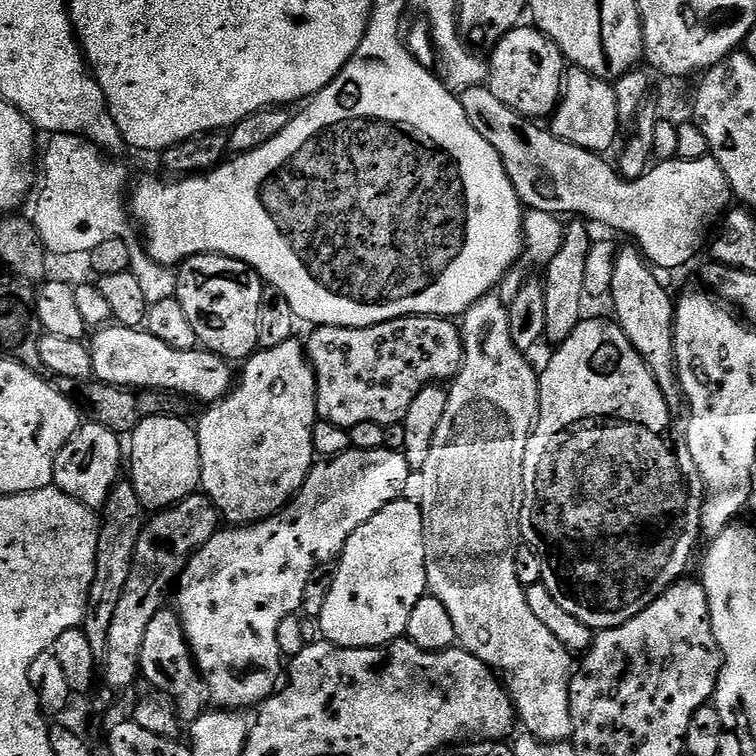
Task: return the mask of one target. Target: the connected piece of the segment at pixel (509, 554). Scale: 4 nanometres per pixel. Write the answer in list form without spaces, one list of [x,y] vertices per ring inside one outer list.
[[[489,294],[479,300],[470,310],[465,312],[462,323],[459,325],[461,336],[464,337],[464,364],[460,367],[460,373],[455,380],[451,381],[448,388],[448,401],[446,402],[446,414],[442,414],[442,422],[438,422],[438,434],[434,434],[434,442],[430,446],[430,458],[426,458],[422,475],[424,475],[424,500],[419,501],[424,519],[424,545],[426,546],[426,574],[428,575],[428,592],[436,596],[442,602],[442,606],[449,612],[453,619],[454,630],[459,647],[464,648],[470,654],[474,654],[484,661],[493,672],[502,677],[503,683],[512,693],[512,703],[516,706],[519,723],[524,723],[523,731],[533,736],[536,740],[542,740],[545,744],[559,744],[567,741],[572,735],[572,719],[570,718],[570,690],[568,684],[572,681],[574,671],[574,656],[534,618],[530,610],[530,602],[526,602],[526,589],[518,582],[518,570],[514,570],[514,558],[520,548],[522,537],[520,534],[520,515],[524,505],[524,463],[526,462],[526,446],[532,436],[532,430],[536,423],[536,417],[540,410],[540,377],[537,369],[528,365],[528,356],[514,346],[514,338],[510,338],[510,318],[505,301],[500,301],[496,294]]]

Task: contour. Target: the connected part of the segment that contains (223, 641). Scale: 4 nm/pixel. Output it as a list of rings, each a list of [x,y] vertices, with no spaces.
[[[386,447],[378,450],[349,450],[340,456],[321,459],[319,462],[313,463],[312,468],[308,472],[306,482],[302,485],[299,492],[292,497],[291,502],[287,506],[280,509],[279,512],[275,512],[273,516],[267,516],[266,519],[258,521],[257,524],[228,526],[223,530],[218,530],[212,535],[210,542],[203,544],[188,559],[188,563],[184,565],[184,573],[181,574],[178,587],[174,592],[174,600],[176,596],[174,608],[175,611],[180,613],[180,621],[184,627],[188,645],[192,648],[192,656],[196,660],[196,666],[200,669],[200,674],[204,677],[205,682],[208,683],[209,701],[217,709],[249,710],[248,708],[252,707],[252,709],[255,709],[273,696],[277,689],[281,687],[282,677],[286,672],[285,657],[281,656],[278,650],[278,625],[282,622],[282,618],[301,611],[302,594],[306,590],[306,582],[310,582],[310,574],[314,574],[316,568],[331,565],[339,557],[340,553],[343,552],[350,534],[354,534],[354,530],[358,530],[360,524],[370,522],[370,518],[374,518],[374,514],[378,514],[378,510],[382,510],[382,506],[401,499],[407,493],[404,491],[408,488],[408,479],[411,476],[414,476],[414,470],[408,464],[403,451],[395,452]]]

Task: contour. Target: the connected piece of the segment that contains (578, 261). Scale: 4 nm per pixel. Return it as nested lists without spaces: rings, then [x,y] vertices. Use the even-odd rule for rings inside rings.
[[[584,222],[568,224],[564,230],[564,240],[558,247],[558,252],[550,256],[543,269],[542,285],[546,302],[546,328],[547,343],[558,346],[574,334],[584,312],[584,291],[588,288],[588,255],[592,252],[592,240],[588,237],[589,225]]]

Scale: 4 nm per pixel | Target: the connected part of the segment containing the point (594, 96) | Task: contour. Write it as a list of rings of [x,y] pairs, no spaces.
[[[575,66],[567,69],[562,99],[550,117],[550,131],[558,139],[584,151],[606,153],[616,140],[622,121],[618,114],[616,89],[609,81]]]

